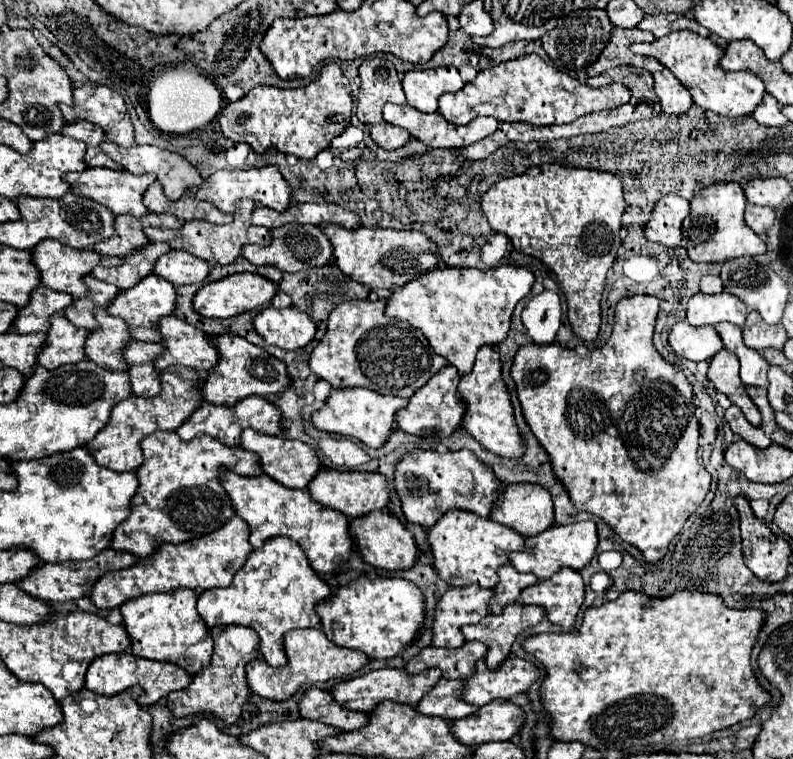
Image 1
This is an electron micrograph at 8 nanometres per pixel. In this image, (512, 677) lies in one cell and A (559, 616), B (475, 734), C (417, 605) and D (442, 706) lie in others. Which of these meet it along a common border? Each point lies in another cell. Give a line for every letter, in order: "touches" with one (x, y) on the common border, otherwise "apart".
A: apart
B: touches (494, 699)
C: apart
D: touches (465, 699)

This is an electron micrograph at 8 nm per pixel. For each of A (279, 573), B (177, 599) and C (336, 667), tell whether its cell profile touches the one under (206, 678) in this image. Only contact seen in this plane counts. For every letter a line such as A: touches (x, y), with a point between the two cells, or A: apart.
A: touches (246, 627)
B: touches (211, 655)
C: touches (246, 674)

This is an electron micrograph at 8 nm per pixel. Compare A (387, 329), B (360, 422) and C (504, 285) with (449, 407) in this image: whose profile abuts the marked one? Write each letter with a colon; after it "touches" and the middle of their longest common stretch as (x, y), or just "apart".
A: touches (427, 383)
B: touches (398, 411)
C: touches (456, 368)

